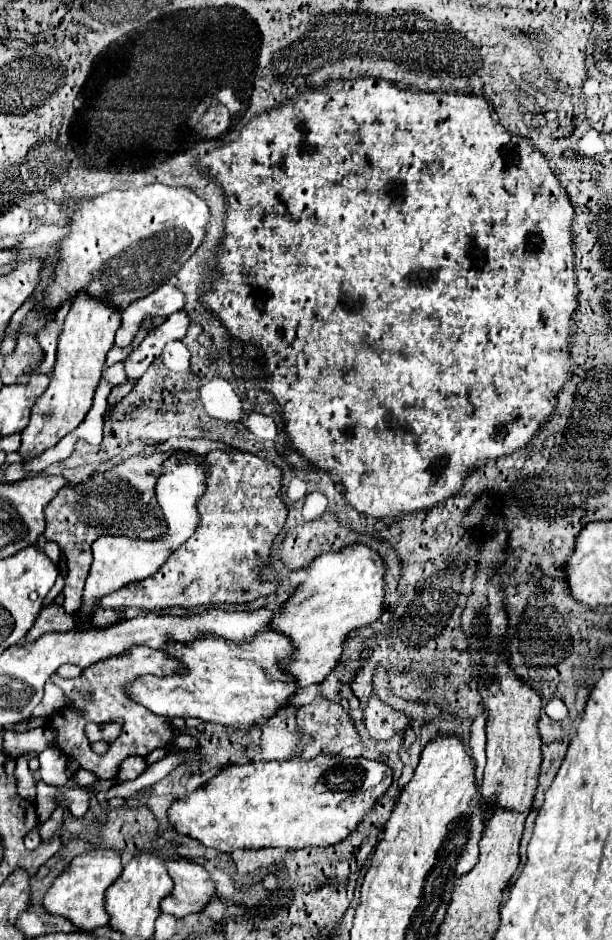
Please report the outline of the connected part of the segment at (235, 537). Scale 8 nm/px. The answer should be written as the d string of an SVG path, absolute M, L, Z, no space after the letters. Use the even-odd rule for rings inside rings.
M240 450L208 452L206 462L210 464L210 474L208 490L200 500L200 526L154 576L132 582L112 594L108 602L112 602L114 610L244 604L276 592L278 582L270 582L266 572L270 570L274 540L288 518L288 506L280 494L282 468Z

